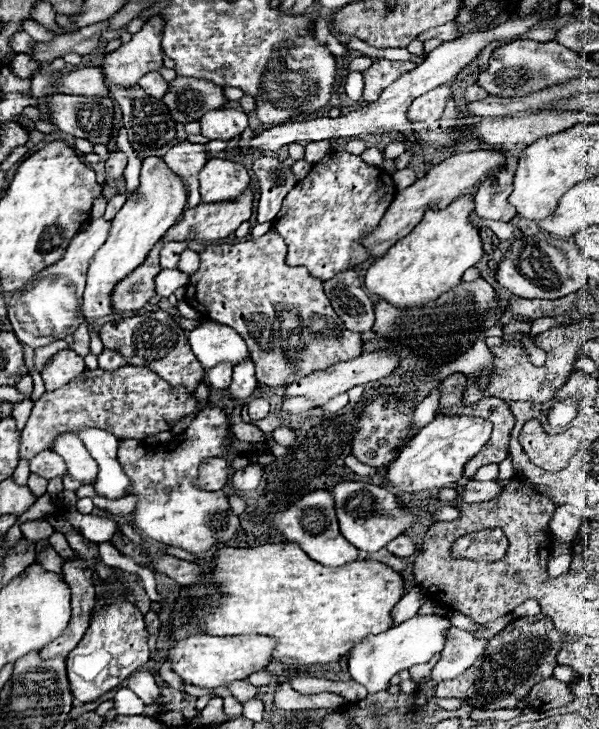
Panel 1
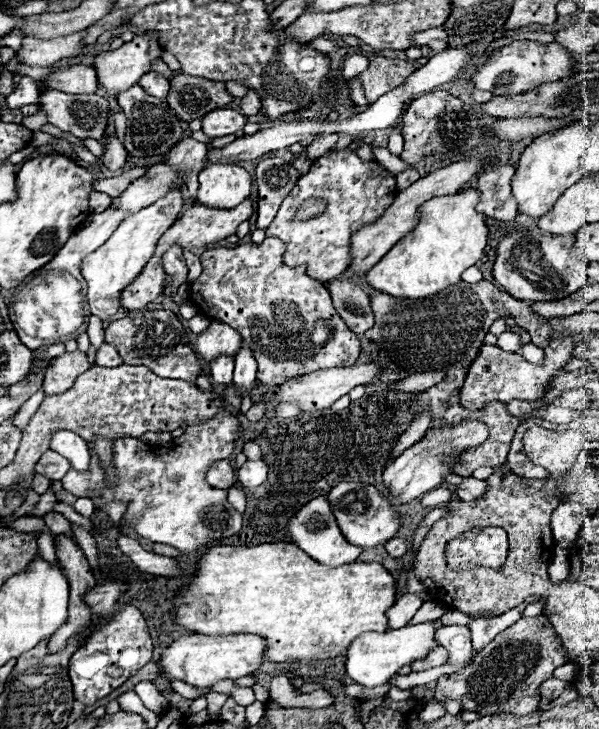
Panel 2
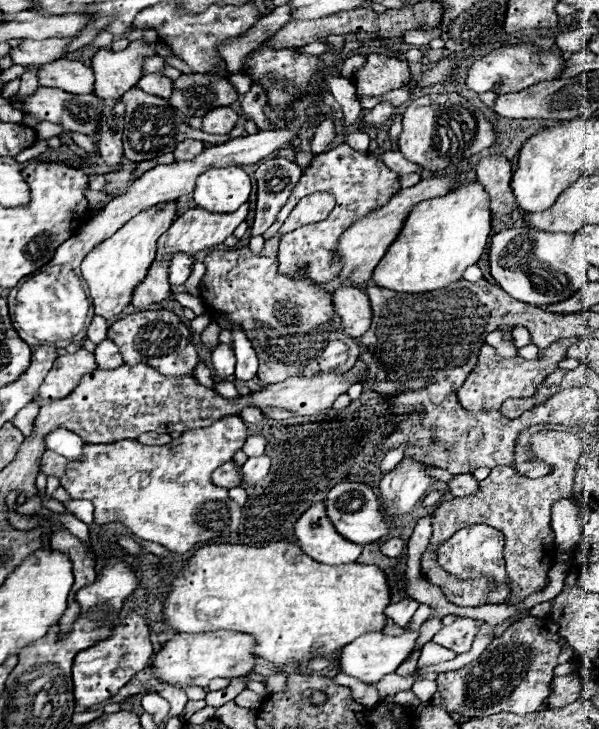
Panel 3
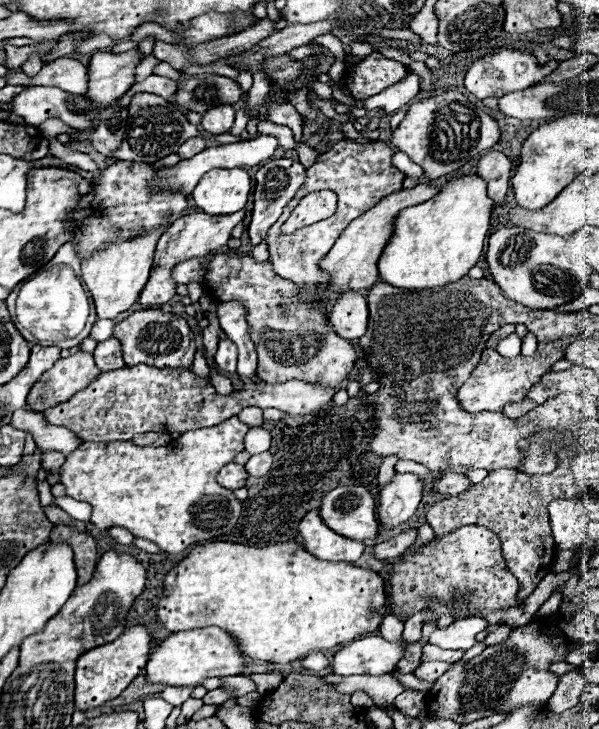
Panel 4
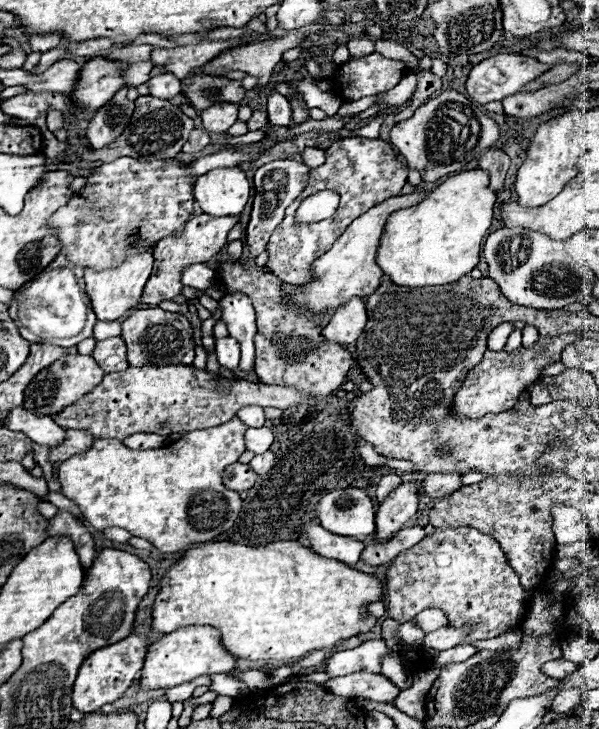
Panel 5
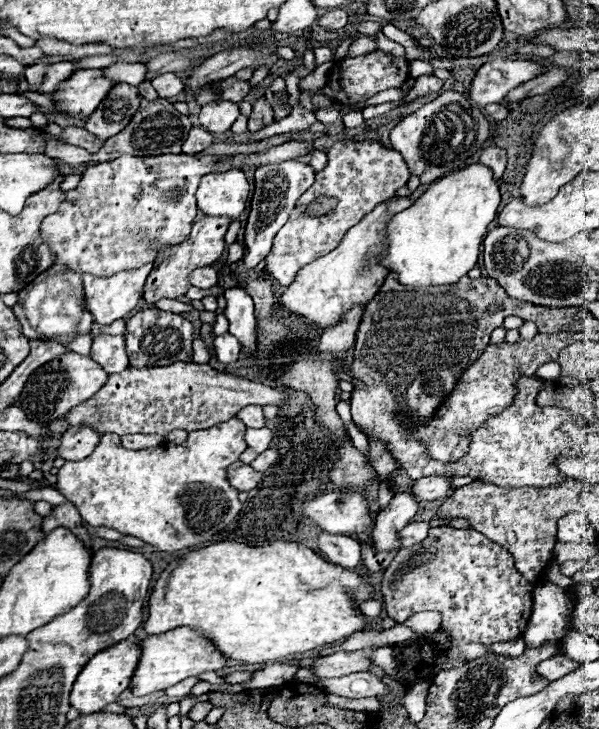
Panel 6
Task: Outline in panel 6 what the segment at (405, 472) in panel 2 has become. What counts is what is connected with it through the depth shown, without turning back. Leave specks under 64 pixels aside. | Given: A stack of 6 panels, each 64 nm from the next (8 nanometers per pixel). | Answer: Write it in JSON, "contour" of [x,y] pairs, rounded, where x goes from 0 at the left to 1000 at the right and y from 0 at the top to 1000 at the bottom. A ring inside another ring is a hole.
{"contour":[[[684,675],[661,678],[654,689],[628,708],[621,743],[631,757],[654,757],[664,752],[664,741],[671,735],[671,724],[691,711],[698,702],[698,689]]]}

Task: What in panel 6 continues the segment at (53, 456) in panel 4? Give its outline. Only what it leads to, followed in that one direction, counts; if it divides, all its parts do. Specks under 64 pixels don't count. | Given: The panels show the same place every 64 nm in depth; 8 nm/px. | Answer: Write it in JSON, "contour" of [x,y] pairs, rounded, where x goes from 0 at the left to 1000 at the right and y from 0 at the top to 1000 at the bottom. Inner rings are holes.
{"contour":[[[120,584],[104,601],[97,626],[107,631],[140,631],[157,620],[164,609],[167,609],[167,598],[164,593],[157,593],[157,587]]]}

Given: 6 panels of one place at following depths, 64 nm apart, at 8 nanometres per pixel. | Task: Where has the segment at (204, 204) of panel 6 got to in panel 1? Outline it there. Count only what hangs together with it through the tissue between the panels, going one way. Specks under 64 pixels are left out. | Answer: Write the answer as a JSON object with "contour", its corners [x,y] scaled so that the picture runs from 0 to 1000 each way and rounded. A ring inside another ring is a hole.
{"contour":[[[354,217],[334,233],[337,277],[384,277],[394,274],[417,252],[417,239],[404,225]]]}

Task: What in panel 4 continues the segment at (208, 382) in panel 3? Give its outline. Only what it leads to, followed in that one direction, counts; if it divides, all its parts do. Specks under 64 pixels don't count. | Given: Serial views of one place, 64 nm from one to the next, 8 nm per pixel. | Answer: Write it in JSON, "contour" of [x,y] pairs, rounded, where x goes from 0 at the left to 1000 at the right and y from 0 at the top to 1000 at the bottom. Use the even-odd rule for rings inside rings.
{"contour":[[[331,480],[331,483],[327,483],[324,499],[321,499],[321,510],[324,510],[327,516],[351,519],[351,513],[347,513],[347,499],[344,499],[344,491],[341,491],[341,483],[337,483],[337,480]]]}

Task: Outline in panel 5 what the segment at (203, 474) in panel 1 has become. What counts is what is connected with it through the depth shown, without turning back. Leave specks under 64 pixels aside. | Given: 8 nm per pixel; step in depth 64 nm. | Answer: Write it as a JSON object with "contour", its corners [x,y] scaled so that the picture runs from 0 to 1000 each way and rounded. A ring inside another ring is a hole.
{"contour":[[[391,634],[384,636],[374,650],[374,664],[377,669],[384,672],[394,672],[394,675],[411,675],[424,667],[424,661],[431,658],[431,650],[427,647],[417,647],[417,639],[414,636],[401,636],[401,634]]]}

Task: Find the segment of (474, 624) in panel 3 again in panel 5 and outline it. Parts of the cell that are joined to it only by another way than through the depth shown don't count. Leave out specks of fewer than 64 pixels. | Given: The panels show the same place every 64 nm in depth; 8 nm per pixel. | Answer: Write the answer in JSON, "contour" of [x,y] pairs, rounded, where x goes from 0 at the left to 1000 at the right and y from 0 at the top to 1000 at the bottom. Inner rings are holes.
{"contour":[[[741,859],[735,864],[725,864],[725,867],[718,867],[718,870],[711,870],[708,874],[708,886],[730,892],[751,890],[775,883],[775,881],[781,881],[775,864],[751,861],[751,859]]]}

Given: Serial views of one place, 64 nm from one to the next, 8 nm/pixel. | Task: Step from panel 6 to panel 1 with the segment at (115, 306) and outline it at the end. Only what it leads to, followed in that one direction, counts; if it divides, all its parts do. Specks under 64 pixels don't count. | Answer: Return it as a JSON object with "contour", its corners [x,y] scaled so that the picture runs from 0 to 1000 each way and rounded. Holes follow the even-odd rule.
{"contour":[[[250,214],[237,219],[237,236],[234,236],[234,274],[217,274],[204,283],[204,288],[187,302],[187,316],[174,337],[157,348],[157,357],[150,357],[150,368],[144,373],[144,401],[137,412],[137,431],[140,436],[170,436],[180,431],[190,431],[187,422],[187,401],[210,376],[220,373],[220,368],[230,368],[237,357],[244,357],[247,346],[257,340],[257,335],[277,321],[284,310],[290,310],[311,283],[311,258],[304,247],[274,225],[270,217]]]}

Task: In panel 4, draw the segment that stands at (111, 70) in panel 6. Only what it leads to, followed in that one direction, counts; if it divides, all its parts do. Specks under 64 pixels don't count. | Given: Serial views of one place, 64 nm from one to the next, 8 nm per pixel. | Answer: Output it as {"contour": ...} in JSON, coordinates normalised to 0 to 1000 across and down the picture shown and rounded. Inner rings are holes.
{"contour":[[[247,77],[247,80],[234,82],[234,88],[230,88],[227,96],[224,96],[224,107],[227,107],[227,112],[237,112],[244,104],[250,104],[260,88],[267,88],[267,85],[264,85],[257,77]]]}

